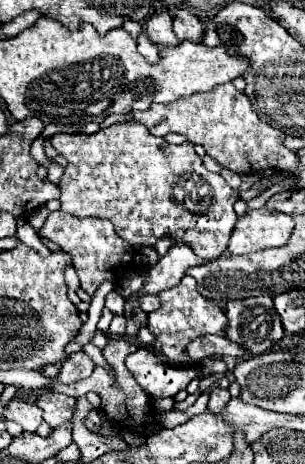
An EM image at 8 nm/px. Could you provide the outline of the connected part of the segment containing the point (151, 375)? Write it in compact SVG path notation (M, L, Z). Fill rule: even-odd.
M139 347L125 359L127 369L151 397L173 397L185 389L193 377L199 377L197 367L173 367L161 355L147 347Z

